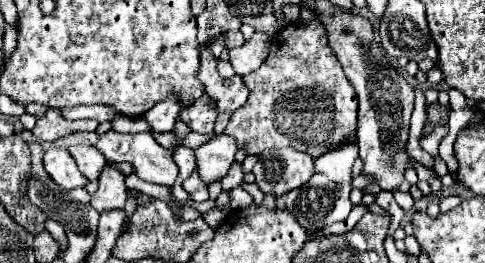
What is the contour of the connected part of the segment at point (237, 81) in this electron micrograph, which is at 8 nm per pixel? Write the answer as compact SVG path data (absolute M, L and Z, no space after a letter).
M207 44L201 46L201 68L199 76L205 84L205 94L217 105L218 113L235 112L241 108L249 96L241 76L233 78L221 78L217 72L217 58L207 48Z

